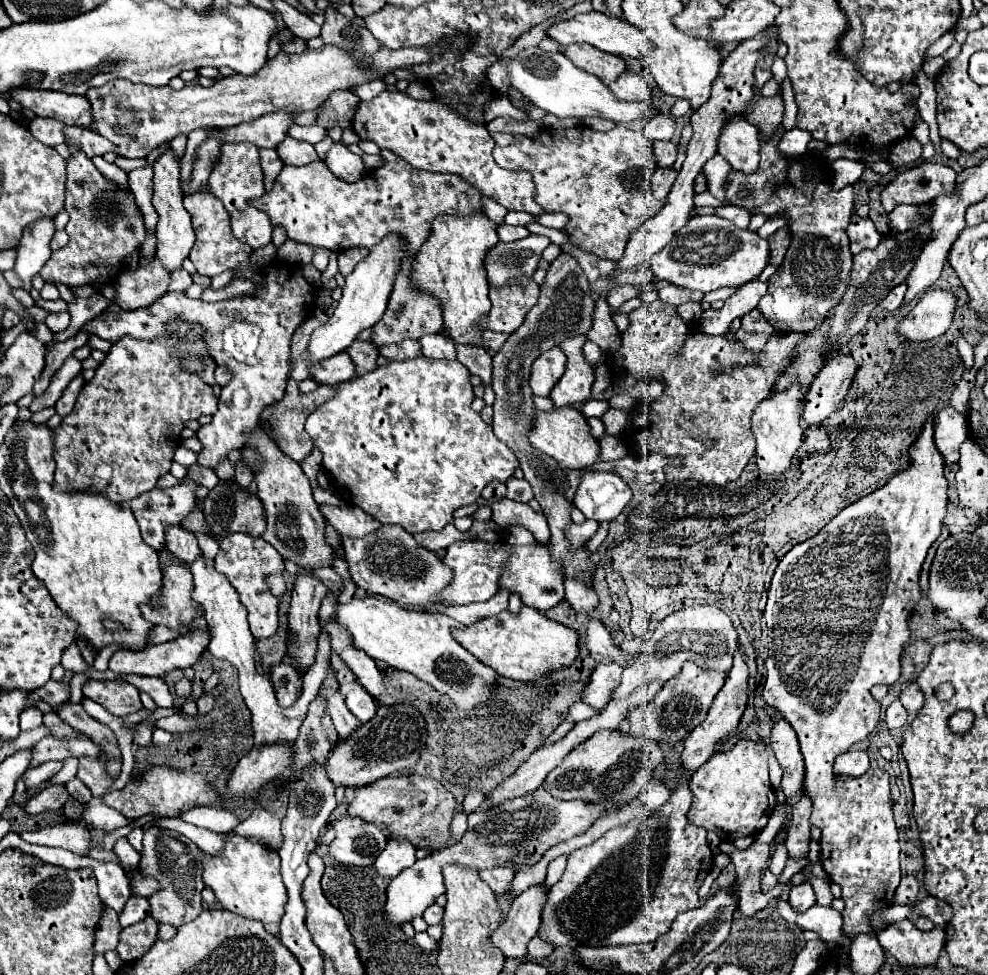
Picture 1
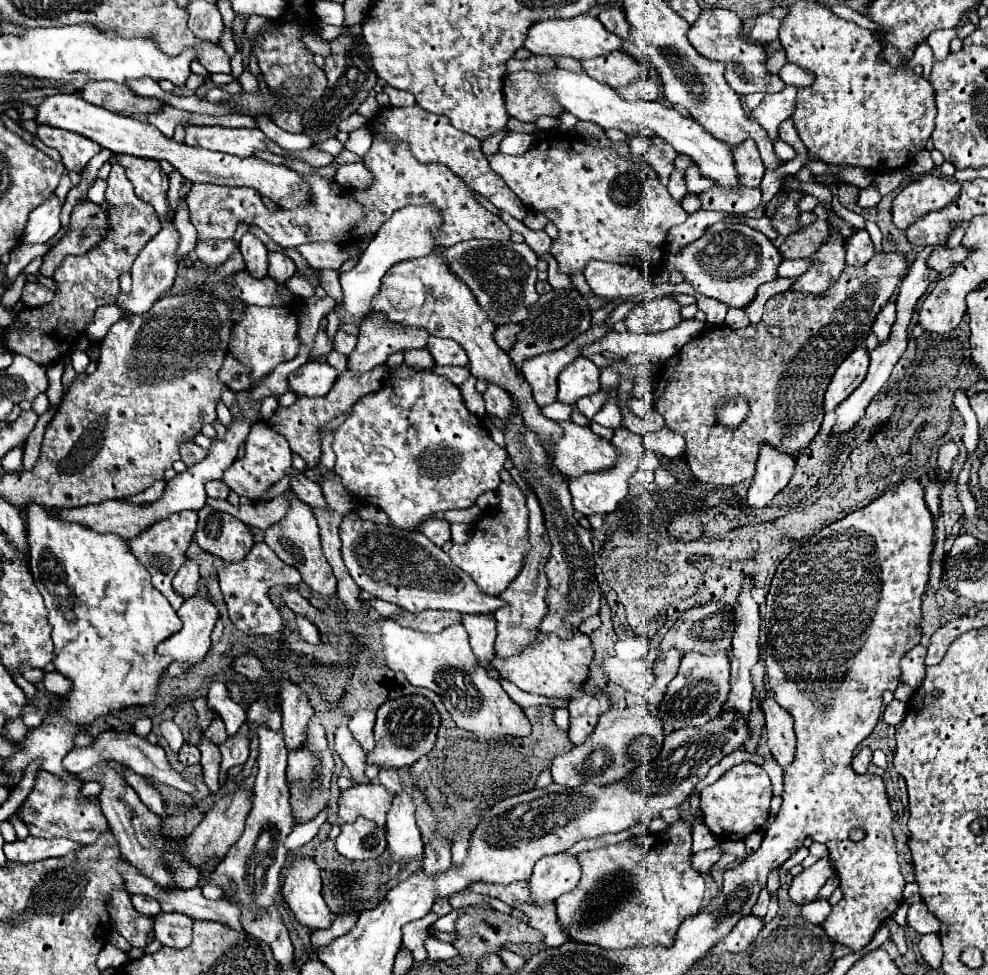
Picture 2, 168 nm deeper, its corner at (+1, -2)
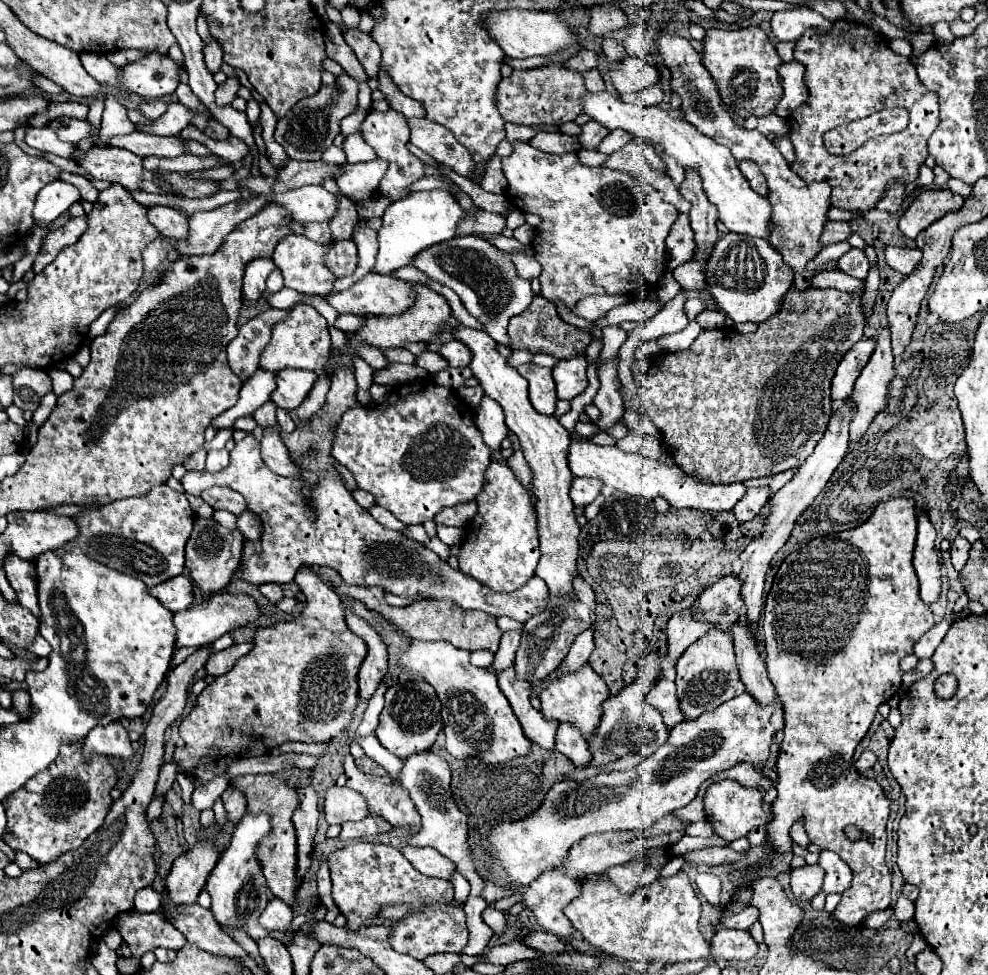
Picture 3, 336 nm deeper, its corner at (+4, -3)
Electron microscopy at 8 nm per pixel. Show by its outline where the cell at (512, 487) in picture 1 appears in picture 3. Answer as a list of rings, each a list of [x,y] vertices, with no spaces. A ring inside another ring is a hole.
[[[483,396],[479,408],[477,408],[477,426],[483,432],[483,440],[489,448],[497,450],[501,446],[501,440],[507,436],[507,426],[503,420],[503,410],[493,398]]]

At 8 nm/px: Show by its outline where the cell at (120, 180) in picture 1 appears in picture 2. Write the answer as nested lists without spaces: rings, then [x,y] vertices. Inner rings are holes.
[[[96,179],[96,183],[88,191],[88,199],[92,199],[98,205],[102,205],[106,201],[106,187],[108,187],[108,181],[106,179]]]

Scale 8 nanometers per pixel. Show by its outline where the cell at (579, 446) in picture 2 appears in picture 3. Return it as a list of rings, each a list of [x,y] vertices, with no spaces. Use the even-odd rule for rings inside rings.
[[[591,440],[571,444],[569,468],[571,468],[573,476],[597,478],[607,488],[621,490],[621,492],[625,492],[629,496],[637,496],[637,498],[645,498],[645,500],[655,500],[657,496],[661,496],[661,498],[665,498],[669,502],[671,508],[695,508],[699,512],[725,512],[725,510],[731,510],[747,492],[747,488],[743,484],[711,484],[711,482],[703,482],[693,474],[687,474],[681,466],[677,466],[673,462],[659,462],[659,460],[645,458],[641,454],[627,454],[627,452],[619,450],[617,446],[597,446]]]

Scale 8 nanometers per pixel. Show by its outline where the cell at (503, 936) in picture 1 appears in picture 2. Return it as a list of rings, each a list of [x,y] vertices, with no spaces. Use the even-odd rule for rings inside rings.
[[[566,853],[542,857],[534,865],[534,873],[530,877],[530,893],[532,901],[538,907],[556,901],[562,893],[570,891],[580,879],[580,867],[576,857]]]

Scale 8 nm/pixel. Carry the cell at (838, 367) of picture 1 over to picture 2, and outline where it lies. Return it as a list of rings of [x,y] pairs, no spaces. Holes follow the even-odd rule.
[[[856,347],[854,353],[850,353],[850,357],[846,357],[842,361],[842,365],[836,369],[826,395],[824,395],[824,413],[836,409],[836,405],[842,403],[842,399],[846,399],[866,377],[868,371],[868,351],[862,347]]]

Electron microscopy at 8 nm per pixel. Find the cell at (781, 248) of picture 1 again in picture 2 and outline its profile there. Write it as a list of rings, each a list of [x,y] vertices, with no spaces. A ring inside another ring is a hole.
[[[814,221],[796,233],[790,233],[778,247],[782,259],[804,259],[818,251],[818,243],[826,239],[826,221]]]

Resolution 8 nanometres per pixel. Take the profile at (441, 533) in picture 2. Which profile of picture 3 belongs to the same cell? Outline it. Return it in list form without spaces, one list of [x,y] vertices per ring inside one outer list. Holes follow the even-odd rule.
[[[471,500],[467,504],[457,504],[457,506],[451,506],[451,508],[445,508],[441,510],[437,516],[435,516],[435,522],[437,524],[443,524],[443,526],[465,526],[473,516],[477,514],[477,502]]]

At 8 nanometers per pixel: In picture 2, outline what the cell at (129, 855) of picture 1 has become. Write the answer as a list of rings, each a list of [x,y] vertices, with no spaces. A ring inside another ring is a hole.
[[[40,771],[36,785],[26,797],[26,801],[22,803],[22,807],[18,809],[18,815],[24,817],[24,823],[28,825],[30,835],[40,835],[46,839],[68,837],[68,839],[92,845],[100,835],[110,831],[100,807],[90,799],[82,797],[80,779],[70,773],[66,773],[66,777],[60,779],[48,771]]]

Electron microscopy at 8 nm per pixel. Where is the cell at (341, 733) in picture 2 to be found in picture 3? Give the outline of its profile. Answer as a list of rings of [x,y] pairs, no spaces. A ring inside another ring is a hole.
[[[345,756],[347,786],[365,796],[369,812],[381,816],[395,828],[407,828],[411,834],[421,830],[421,816],[409,794],[391,780],[391,776],[365,776],[357,770],[353,756]]]

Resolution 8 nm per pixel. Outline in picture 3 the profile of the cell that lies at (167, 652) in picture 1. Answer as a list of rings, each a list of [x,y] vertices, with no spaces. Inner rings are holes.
[[[219,592],[219,594],[211,596],[211,600],[199,604],[199,606],[191,606],[191,608],[175,614],[177,648],[181,648],[181,646],[203,646],[203,644],[211,644],[217,638],[221,638],[223,634],[255,622],[259,616],[261,616],[261,610],[259,610],[257,602],[251,596],[247,596],[247,594]]]

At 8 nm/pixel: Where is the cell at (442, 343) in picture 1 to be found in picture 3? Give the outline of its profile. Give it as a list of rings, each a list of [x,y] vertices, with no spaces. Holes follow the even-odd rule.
[[[453,340],[453,342],[447,342],[441,346],[439,354],[451,364],[451,366],[469,366],[471,362],[471,350],[459,342],[459,340]]]

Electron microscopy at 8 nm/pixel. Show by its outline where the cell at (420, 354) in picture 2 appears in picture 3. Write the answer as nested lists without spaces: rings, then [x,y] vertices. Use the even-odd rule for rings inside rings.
[[[431,350],[423,352],[423,354],[417,358],[417,366],[421,366],[423,370],[427,370],[429,374],[435,374],[435,372],[441,372],[441,370],[449,368],[447,360],[445,360],[439,352],[431,352]]]

